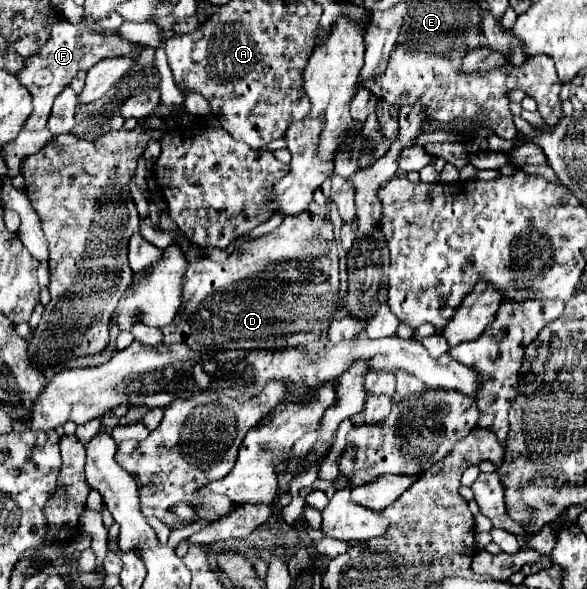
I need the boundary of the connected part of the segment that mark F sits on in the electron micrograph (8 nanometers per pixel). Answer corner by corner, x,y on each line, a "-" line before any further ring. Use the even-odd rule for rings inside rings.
55,21
51,25
49,41
33,57
25,59
25,69
19,73
21,83
29,89
31,97
33,97
33,113
29,115
29,121
25,123
25,127
31,131
45,129
55,97
71,83
71,79
79,71
91,69
101,59
129,53
129,49
133,49
133,43
129,43
117,35
101,35
101,33
95,33
81,25
71,25
69,21

